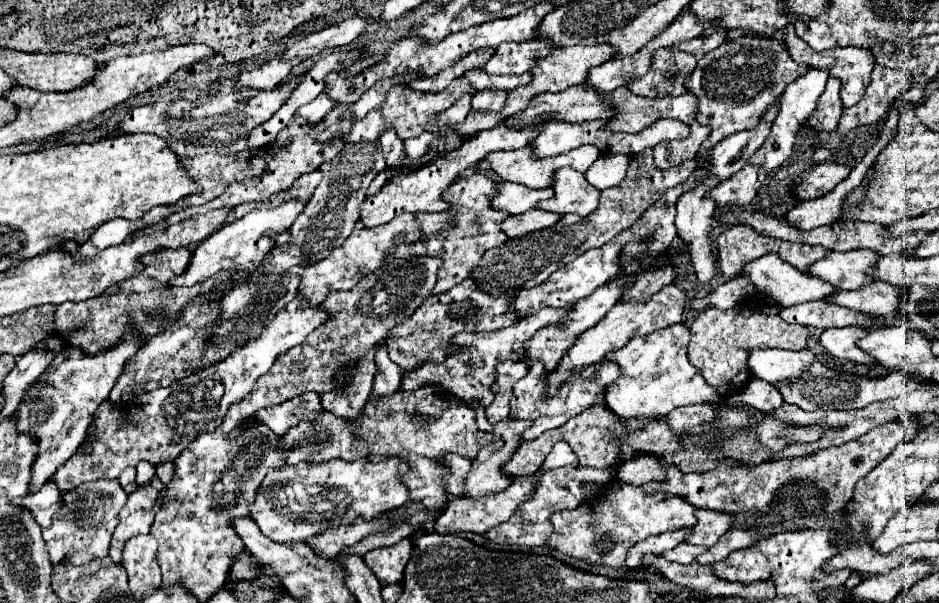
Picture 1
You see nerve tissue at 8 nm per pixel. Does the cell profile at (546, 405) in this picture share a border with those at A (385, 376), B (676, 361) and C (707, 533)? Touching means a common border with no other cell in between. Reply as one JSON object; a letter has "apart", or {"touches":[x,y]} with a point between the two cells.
{"A":"apart","B":{"touches":[613,381]},"C":"apart"}

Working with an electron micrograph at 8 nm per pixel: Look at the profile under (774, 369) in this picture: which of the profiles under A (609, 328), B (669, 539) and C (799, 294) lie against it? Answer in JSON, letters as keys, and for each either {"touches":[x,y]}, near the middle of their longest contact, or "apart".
{"A":"apart","B":"apart","C":"apart"}

